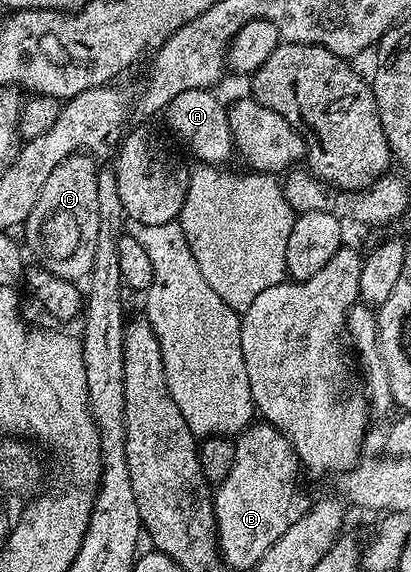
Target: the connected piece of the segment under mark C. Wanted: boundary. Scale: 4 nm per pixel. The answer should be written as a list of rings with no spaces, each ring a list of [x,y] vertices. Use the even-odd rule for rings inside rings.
[[[89,154],[70,155],[44,181],[36,205],[24,224],[26,243],[35,255],[37,262],[45,267],[56,278],[71,281],[85,280],[92,269],[96,257],[96,241],[100,229],[100,217],[96,205],[95,160]]]

